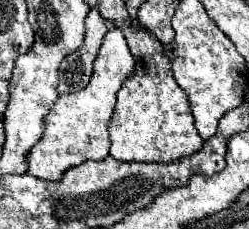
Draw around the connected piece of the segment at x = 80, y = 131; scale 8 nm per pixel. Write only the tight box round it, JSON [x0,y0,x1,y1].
[29,29,135,181]

